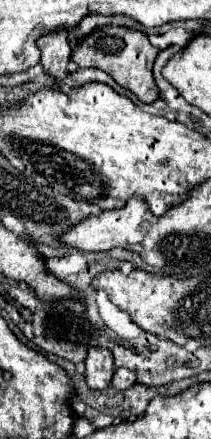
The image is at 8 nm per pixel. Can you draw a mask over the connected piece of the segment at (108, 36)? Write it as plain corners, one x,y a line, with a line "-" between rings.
100,26
90,36
86,36
74,50
70,60
80,68
100,68
108,76
112,76
120,86
128,88
140,102
154,102
158,98
158,88
152,78
152,64
158,56
158,48
154,48
146,34
138,30
128,30
120,26

